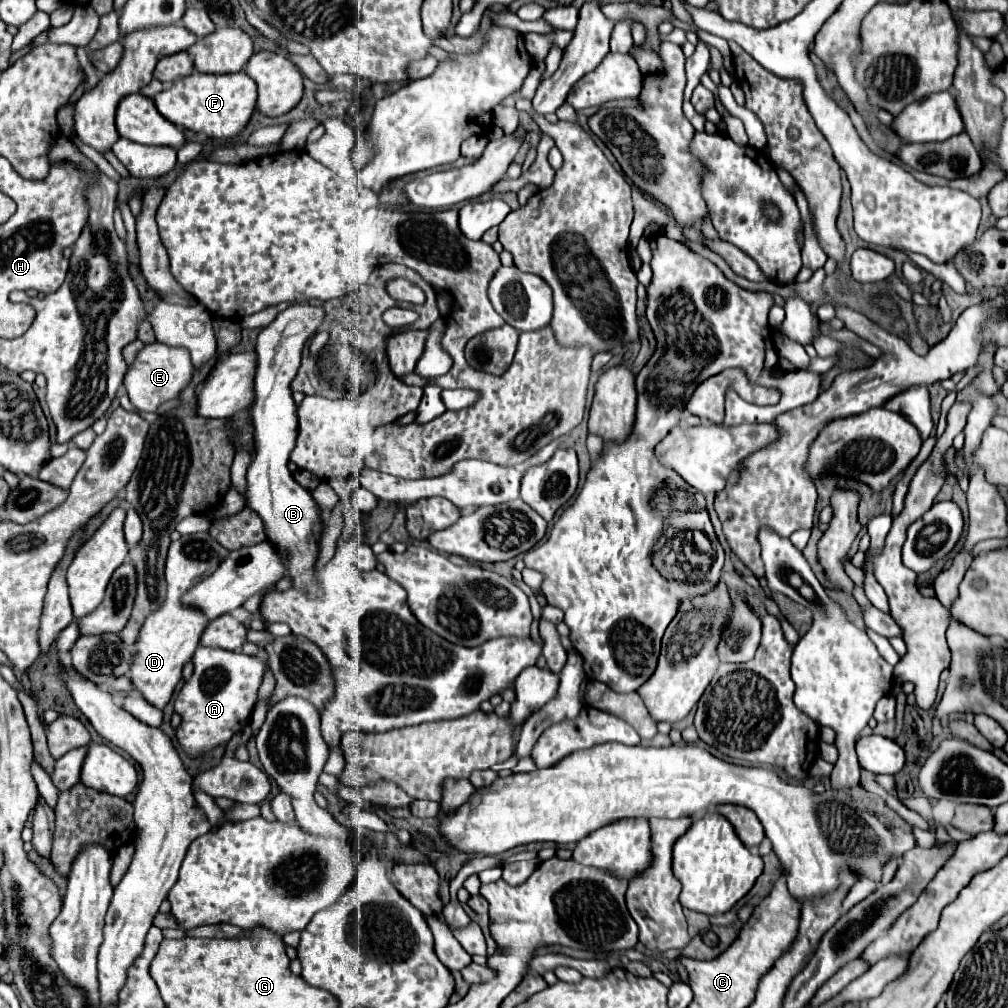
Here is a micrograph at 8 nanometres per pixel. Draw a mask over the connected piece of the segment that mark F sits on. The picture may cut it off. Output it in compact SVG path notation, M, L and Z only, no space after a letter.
M192 72L190 76L178 78L162 92L154 96L158 112L168 118L172 124L202 132L212 138L230 138L236 136L250 120L256 108L256 82L246 72L234 74L202 74Z

